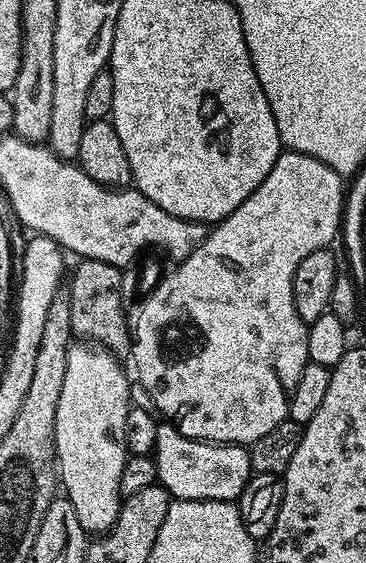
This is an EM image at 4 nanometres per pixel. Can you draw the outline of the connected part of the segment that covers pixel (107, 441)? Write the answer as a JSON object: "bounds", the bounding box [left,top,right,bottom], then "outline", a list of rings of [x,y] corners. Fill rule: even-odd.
{"bounds":[53,341,131,536],"outline":[[[77,341],[67,353],[67,369],[59,405],[55,409],[53,451],[55,470],[64,498],[71,501],[79,525],[90,536],[110,531],[121,508],[121,478],[127,458],[123,424],[131,406],[129,379],[117,364],[118,356],[100,345]]]}

